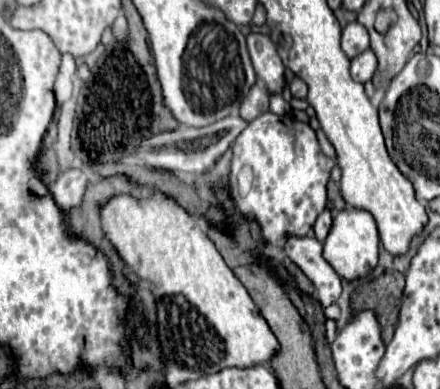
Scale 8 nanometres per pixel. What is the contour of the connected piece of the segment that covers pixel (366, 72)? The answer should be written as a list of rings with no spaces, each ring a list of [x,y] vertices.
[[[364,50],[362,54],[358,54],[350,60],[350,74],[356,82],[372,80],[376,68],[378,68],[378,62],[376,62],[376,56],[372,54],[372,50]]]

